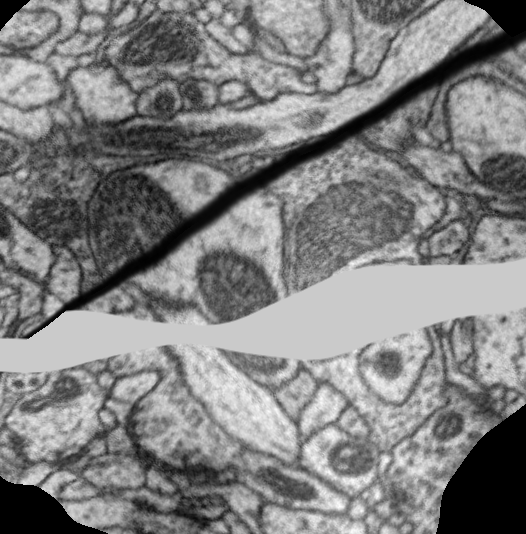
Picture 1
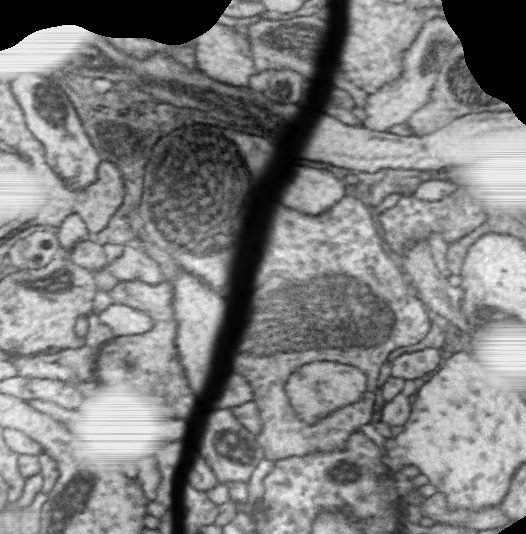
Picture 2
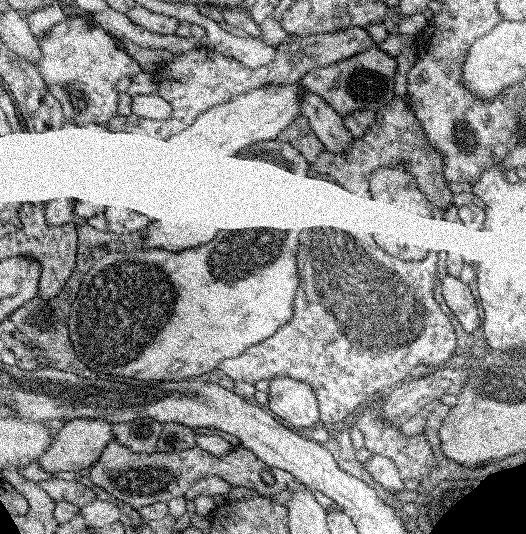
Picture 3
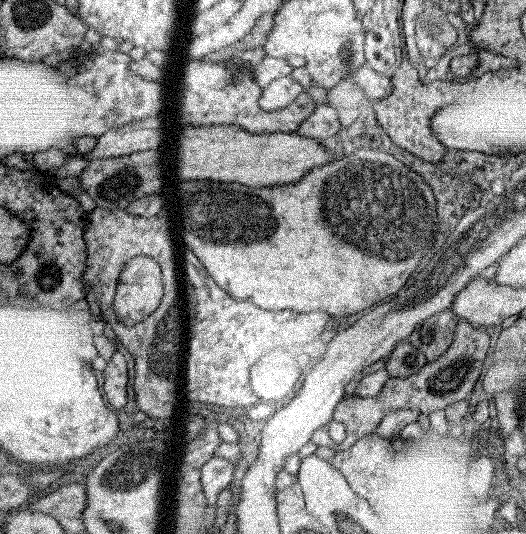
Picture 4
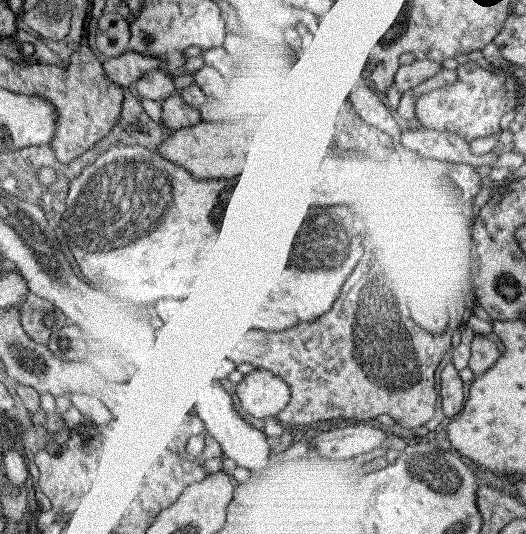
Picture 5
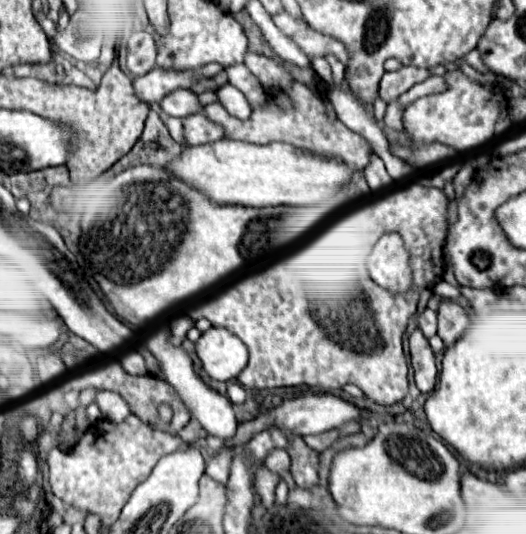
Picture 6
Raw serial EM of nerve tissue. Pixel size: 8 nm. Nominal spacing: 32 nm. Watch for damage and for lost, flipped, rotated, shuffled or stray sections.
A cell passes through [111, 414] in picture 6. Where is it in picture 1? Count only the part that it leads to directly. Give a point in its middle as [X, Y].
[225, 37]

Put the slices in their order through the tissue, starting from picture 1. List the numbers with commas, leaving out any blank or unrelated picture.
1, 2, 3, 4, 5, 6

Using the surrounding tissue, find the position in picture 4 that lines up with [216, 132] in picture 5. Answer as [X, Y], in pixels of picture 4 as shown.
[274, 141]

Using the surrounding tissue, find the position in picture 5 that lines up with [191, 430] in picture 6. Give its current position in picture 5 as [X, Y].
[222, 461]

